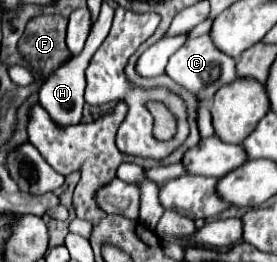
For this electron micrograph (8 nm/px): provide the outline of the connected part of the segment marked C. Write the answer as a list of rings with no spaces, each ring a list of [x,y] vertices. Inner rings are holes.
[[[201,35],[195,39],[187,39],[171,57],[165,67],[165,73],[183,89],[195,95],[199,103],[211,101],[219,87],[235,81],[235,59],[227,57],[225,53],[217,51],[215,45],[209,41],[209,35]]]

